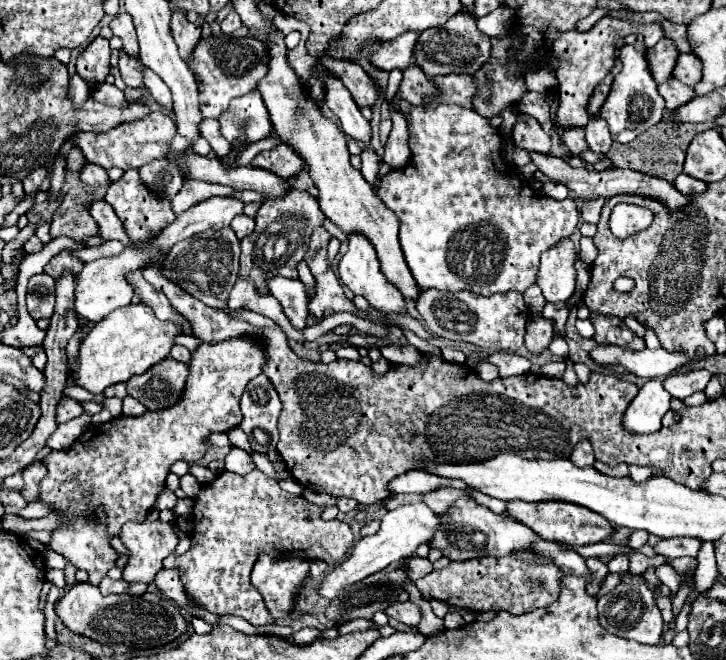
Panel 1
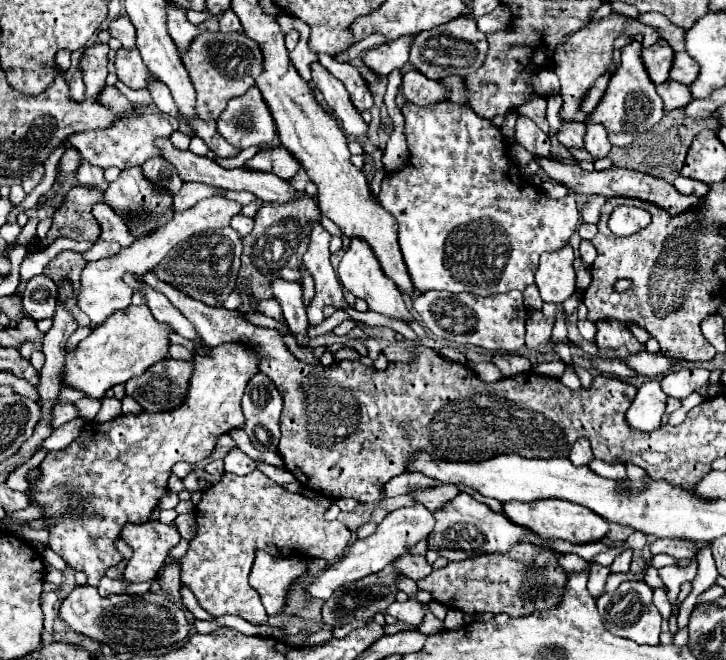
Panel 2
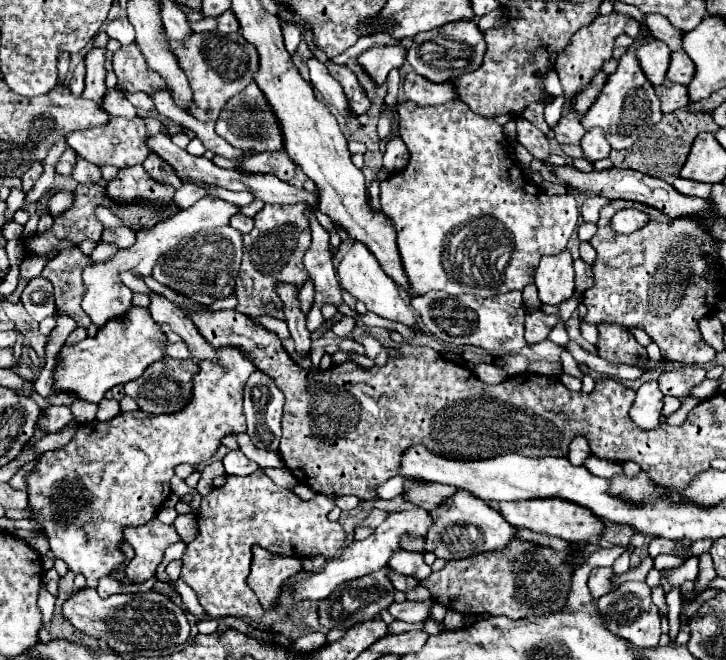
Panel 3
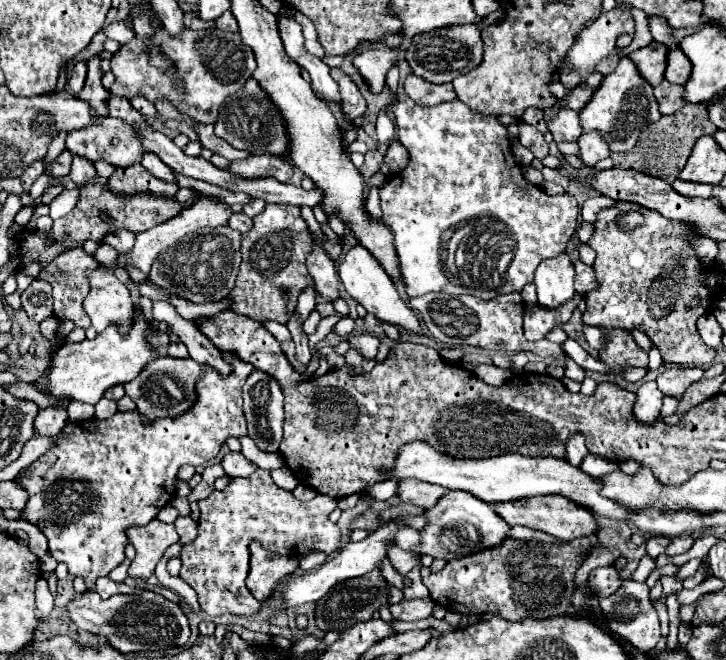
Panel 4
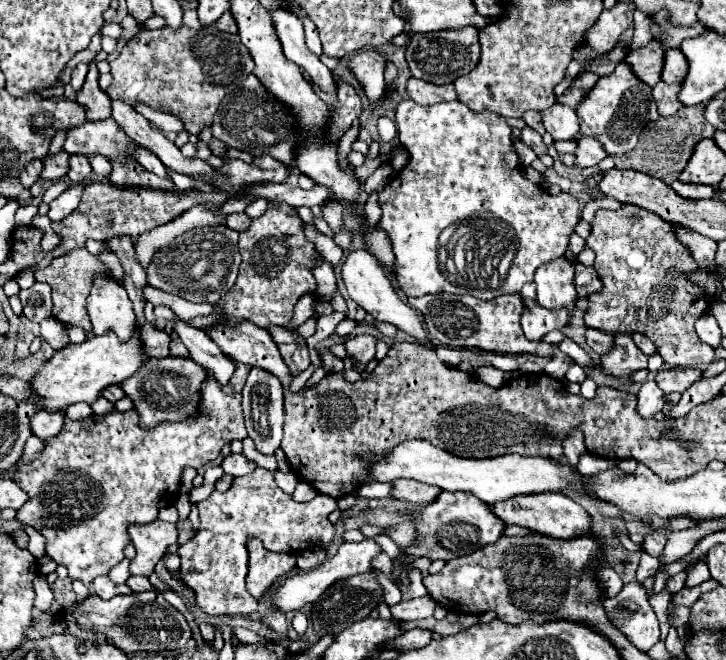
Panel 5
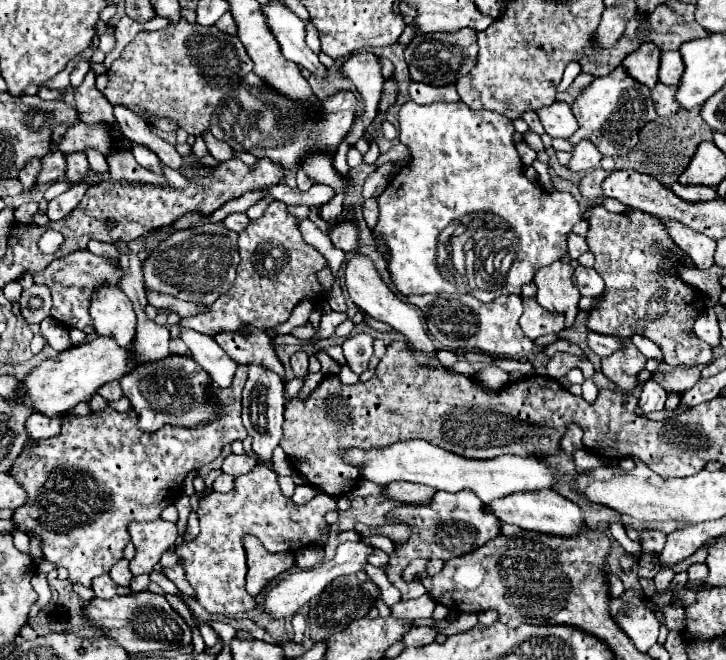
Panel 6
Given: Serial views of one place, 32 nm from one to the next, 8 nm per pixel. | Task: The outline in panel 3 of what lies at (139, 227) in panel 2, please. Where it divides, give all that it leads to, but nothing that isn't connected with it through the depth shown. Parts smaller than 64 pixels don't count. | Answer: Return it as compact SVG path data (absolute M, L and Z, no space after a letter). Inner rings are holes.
M142 166L122 168L116 178L112 178L106 186L108 196L116 202L132 202L132 200L152 200L152 202L172 202L176 188L168 188L168 184L156 184Z

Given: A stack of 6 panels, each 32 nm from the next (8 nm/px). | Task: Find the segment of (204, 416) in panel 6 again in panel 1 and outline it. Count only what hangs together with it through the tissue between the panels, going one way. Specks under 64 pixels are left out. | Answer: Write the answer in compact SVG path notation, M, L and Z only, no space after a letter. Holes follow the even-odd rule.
M168 356L160 364L154 364L148 372L132 376L126 382L126 390L132 398L144 404L146 410L164 410L180 400L188 372L188 364Z

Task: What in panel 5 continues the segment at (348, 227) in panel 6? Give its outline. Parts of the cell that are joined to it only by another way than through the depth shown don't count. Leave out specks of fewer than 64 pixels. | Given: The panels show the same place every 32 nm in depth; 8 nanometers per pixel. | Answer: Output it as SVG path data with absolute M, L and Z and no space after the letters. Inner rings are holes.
M342 226L342 230L338 234L334 234L334 242L344 250L348 252L350 246L352 246L352 230L348 230L346 226Z

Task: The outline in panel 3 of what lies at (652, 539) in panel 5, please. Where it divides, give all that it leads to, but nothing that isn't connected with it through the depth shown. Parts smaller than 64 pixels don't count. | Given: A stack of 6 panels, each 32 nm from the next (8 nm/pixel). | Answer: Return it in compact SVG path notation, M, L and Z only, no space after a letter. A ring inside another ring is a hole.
M654 538L650 544L648 544L648 554L652 558L656 558L658 554L670 554L674 548L674 540L664 540L664 538Z

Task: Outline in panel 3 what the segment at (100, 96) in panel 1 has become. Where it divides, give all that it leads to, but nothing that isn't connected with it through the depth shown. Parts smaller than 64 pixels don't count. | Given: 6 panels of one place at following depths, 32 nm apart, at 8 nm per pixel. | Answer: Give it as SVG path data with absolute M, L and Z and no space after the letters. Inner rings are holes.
M112 88L104 96L104 108L106 108L106 112L110 112L110 116L124 116L124 118L136 118L138 116L138 110L126 100L126 96L112 90Z

